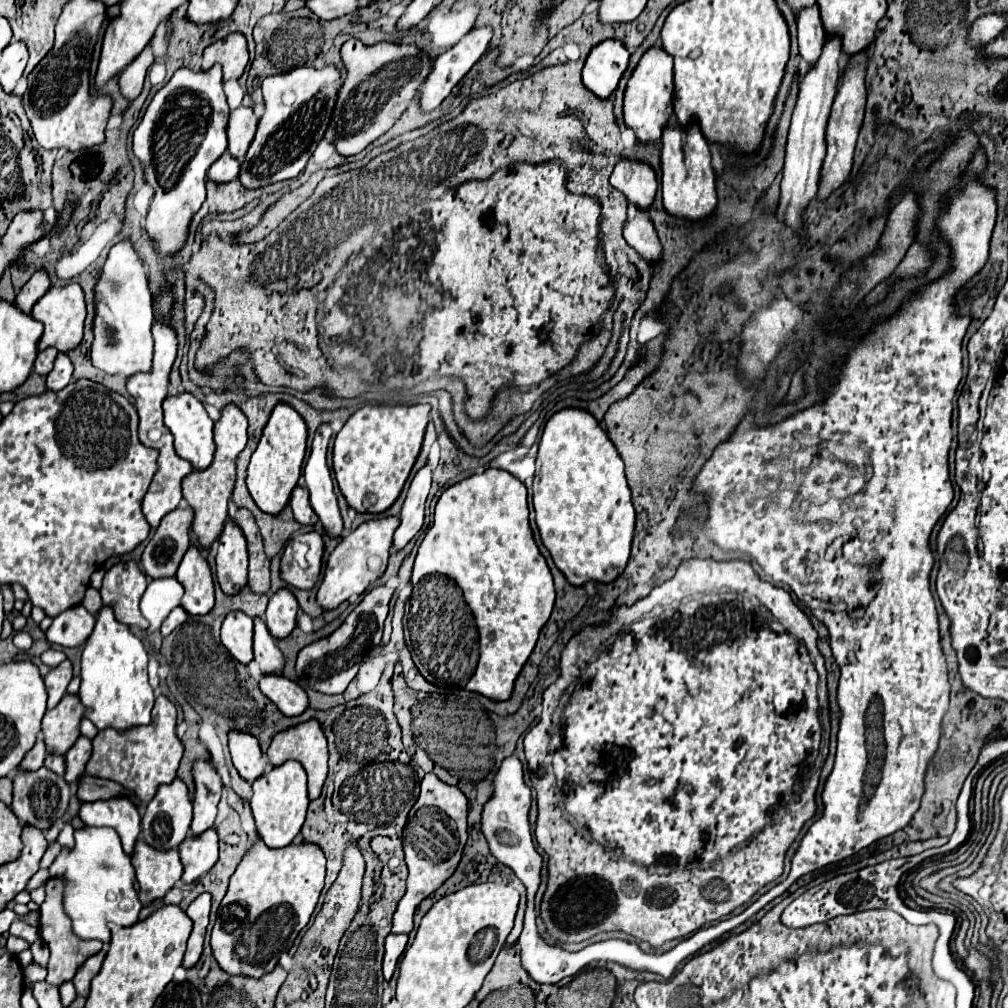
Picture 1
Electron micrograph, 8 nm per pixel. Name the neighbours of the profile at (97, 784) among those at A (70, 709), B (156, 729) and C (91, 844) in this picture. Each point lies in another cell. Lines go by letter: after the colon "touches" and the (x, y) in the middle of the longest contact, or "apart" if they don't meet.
A: apart
B: touches (117, 783)
C: apart

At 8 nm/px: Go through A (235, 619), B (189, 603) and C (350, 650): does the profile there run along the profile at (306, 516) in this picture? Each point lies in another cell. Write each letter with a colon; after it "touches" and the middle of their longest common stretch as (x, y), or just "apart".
A: apart
B: apart
C: apart

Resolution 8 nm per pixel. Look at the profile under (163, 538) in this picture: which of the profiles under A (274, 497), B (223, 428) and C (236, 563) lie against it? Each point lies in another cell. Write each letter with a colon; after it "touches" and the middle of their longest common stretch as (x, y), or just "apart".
A: apart
B: touches (193, 520)
C: apart

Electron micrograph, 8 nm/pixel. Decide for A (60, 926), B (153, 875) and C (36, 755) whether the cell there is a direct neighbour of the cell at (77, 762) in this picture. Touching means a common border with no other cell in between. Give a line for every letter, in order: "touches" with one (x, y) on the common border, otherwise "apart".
A: apart
B: apart
C: apart

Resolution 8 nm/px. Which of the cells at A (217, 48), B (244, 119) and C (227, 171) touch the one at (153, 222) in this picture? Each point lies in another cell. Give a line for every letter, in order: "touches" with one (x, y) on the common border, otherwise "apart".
A: touches (212, 67)
B: touches (225, 131)
C: touches (213, 162)

